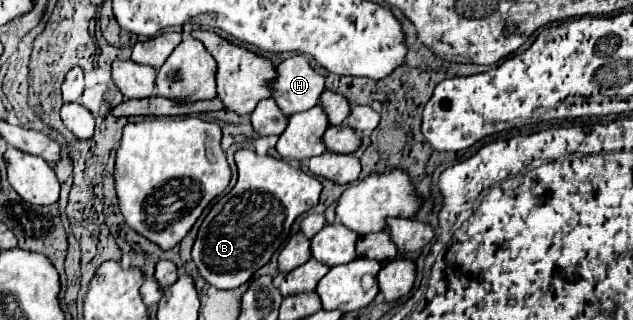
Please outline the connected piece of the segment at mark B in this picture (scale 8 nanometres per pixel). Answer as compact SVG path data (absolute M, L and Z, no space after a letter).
M239 149L235 163L239 169L237 185L211 207L193 245L193 261L201 277L217 289L235 289L247 283L285 243L293 221L315 207L321 195L321 183L313 175L289 167L283 159Z

